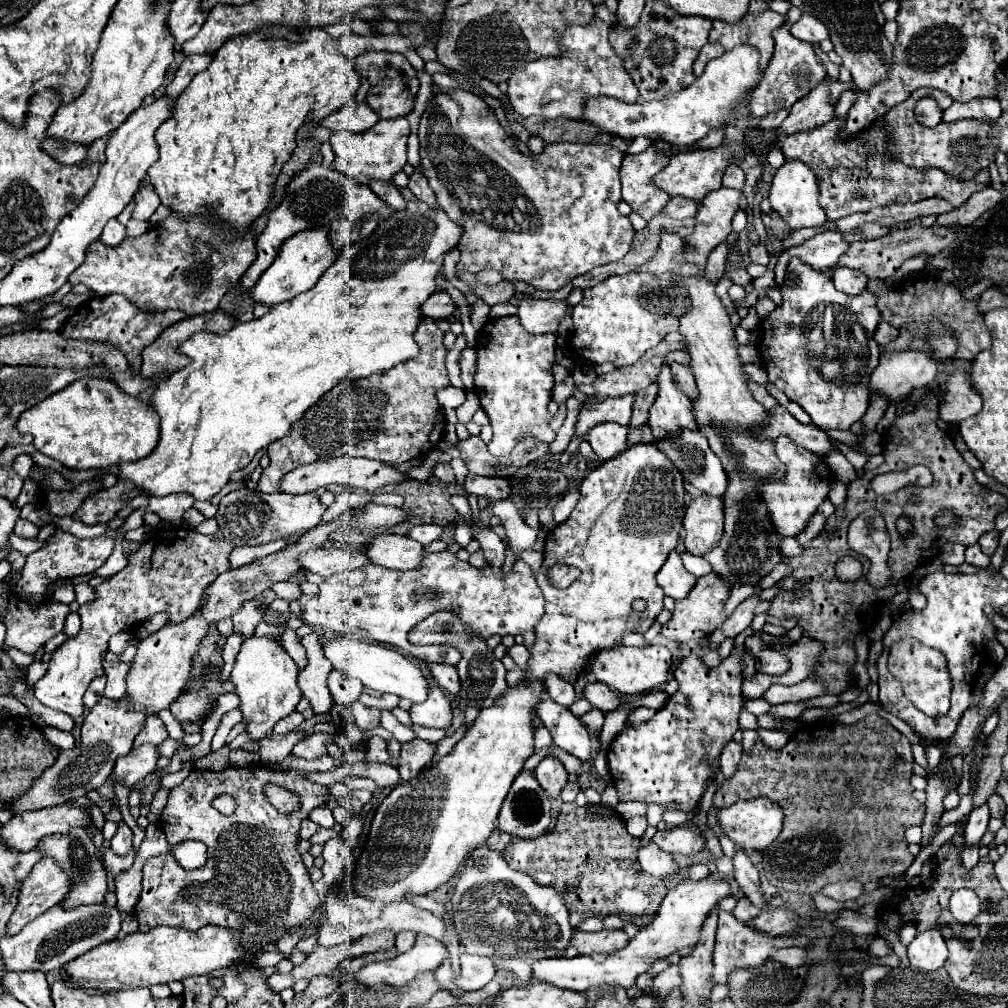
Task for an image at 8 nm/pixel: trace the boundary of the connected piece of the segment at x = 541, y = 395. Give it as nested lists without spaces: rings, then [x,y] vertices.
[[[517,316],[491,318],[489,324],[479,330],[475,392],[479,394],[481,408],[487,412],[493,426],[493,440],[489,442],[489,452],[493,456],[507,456],[523,436],[537,438],[545,444],[555,440],[555,432],[549,428],[551,416],[547,412],[553,388],[553,362],[555,336],[531,336],[523,330]]]

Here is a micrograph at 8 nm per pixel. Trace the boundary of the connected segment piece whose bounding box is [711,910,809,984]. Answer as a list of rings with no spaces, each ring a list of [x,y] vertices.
[[[719,912],[719,928],[717,928],[717,940],[715,940],[715,950],[713,950],[713,962],[715,968],[711,972],[711,982],[713,984],[727,984],[729,974],[737,968],[757,968],[761,966],[773,950],[779,948],[789,948],[789,946],[805,946],[809,940],[807,938],[771,938],[771,936],[759,936],[759,932],[751,932],[743,922],[735,920],[729,912]]]

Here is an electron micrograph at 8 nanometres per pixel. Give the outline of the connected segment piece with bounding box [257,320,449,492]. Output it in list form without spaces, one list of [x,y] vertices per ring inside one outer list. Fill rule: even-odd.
[[[423,320],[415,332],[417,344],[421,348],[419,356],[397,364],[395,368],[381,372],[381,374],[373,374],[369,378],[359,378],[359,380],[345,380],[337,386],[333,386],[327,394],[323,394],[323,398],[313,404],[303,418],[299,418],[291,432],[281,438],[275,440],[273,444],[267,446],[271,464],[263,470],[261,478],[259,478],[259,486],[257,490],[261,492],[279,492],[279,482],[281,478],[291,472],[297,466],[303,464],[311,464],[313,460],[329,460],[329,458],[337,458],[337,456],[363,456],[363,458],[371,458],[371,460],[381,460],[385,464],[403,464],[407,460],[419,458],[429,454],[433,448],[439,446],[439,442],[445,438],[445,428],[447,428],[447,420],[445,420],[445,412],[437,402],[437,390],[447,388],[449,386],[449,378],[447,378],[447,368],[445,368],[445,346],[443,346],[443,332],[437,328],[437,324],[433,320]]]

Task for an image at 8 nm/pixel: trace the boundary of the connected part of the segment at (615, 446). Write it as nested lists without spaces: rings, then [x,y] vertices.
[[[599,424],[587,434],[587,442],[599,460],[605,462],[627,448],[627,432],[629,428],[623,428],[621,424]]]

